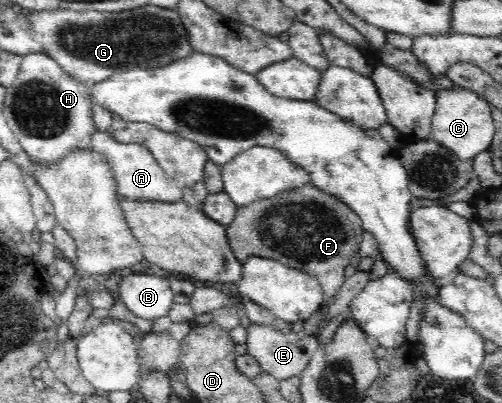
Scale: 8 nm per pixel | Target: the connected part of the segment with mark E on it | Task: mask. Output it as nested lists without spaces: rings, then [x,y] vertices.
[[[252,323],[247,328],[247,354],[253,356],[261,366],[264,373],[273,375],[279,381],[293,376],[300,376],[306,370],[309,362],[318,349],[318,338],[303,331],[281,333],[270,325],[259,325]]]

